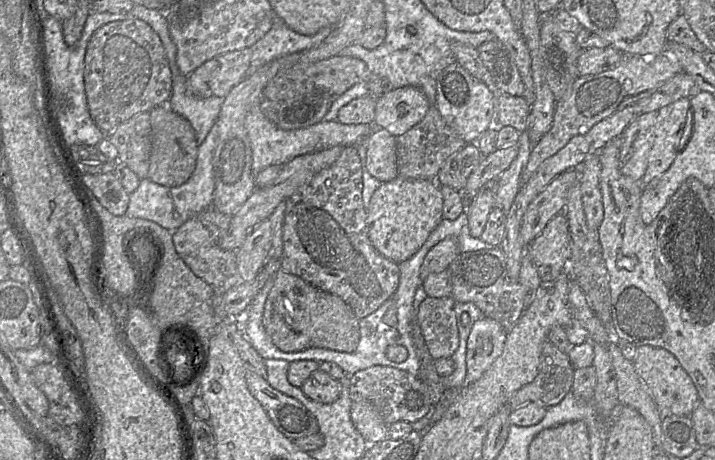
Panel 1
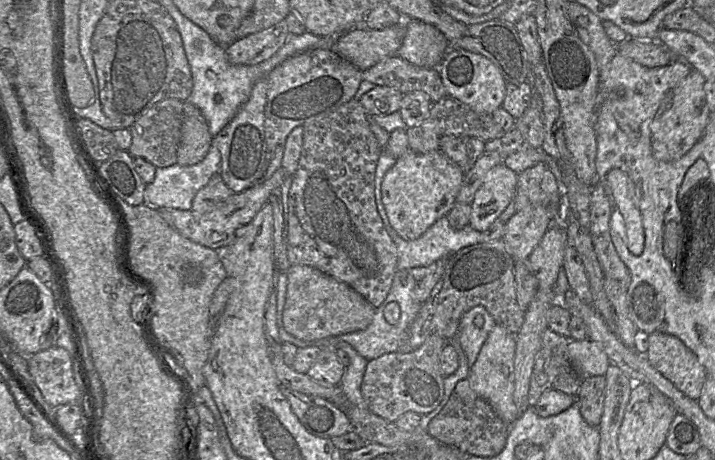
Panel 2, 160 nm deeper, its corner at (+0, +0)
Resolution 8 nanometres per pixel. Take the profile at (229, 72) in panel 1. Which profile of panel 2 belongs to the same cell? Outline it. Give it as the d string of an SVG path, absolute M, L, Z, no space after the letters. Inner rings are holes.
M285 19L275 25L249 34L226 46L230 63L235 65L256 65L274 55L291 36Z

